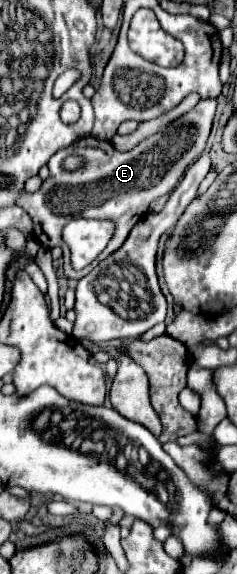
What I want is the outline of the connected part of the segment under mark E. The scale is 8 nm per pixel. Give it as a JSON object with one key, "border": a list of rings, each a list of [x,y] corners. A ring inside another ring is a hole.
{"border":[[[202,99],[194,109],[178,117],[176,121],[168,123],[162,131],[142,139],[130,151],[118,151],[110,141],[102,141],[96,137],[84,137],[76,141],[72,147],[60,149],[56,155],[50,157],[48,169],[50,177],[42,183],[40,191],[36,193],[22,193],[18,205],[30,215],[34,221],[34,235],[38,237],[38,229],[44,233],[44,245],[60,245],[64,251],[64,275],[68,279],[82,279],[100,261],[111,255],[128,237],[134,223],[138,223],[148,205],[170,193],[176,183],[184,177],[186,167],[190,167],[206,147],[206,139],[210,135],[212,119],[216,111],[216,99]],[[70,155],[78,155],[84,159],[84,165],[76,171],[62,169],[62,161]],[[94,183],[94,191],[78,191],[80,185]],[[72,219],[104,219],[115,223],[115,232],[106,248],[84,271],[74,271],[70,265],[70,251],[66,243],[60,239],[62,227]]]}

